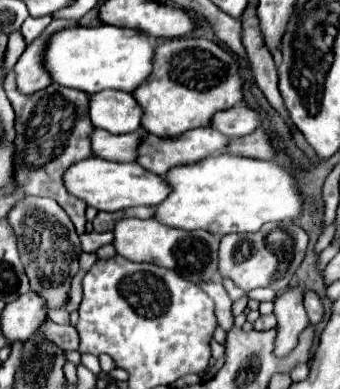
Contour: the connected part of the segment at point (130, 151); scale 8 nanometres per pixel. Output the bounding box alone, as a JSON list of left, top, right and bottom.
[92,129,144,161]

